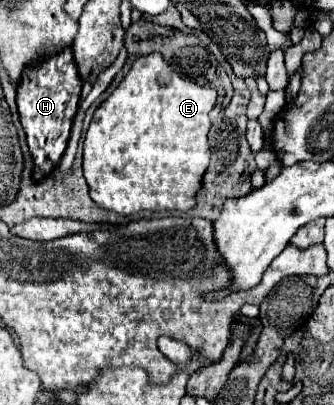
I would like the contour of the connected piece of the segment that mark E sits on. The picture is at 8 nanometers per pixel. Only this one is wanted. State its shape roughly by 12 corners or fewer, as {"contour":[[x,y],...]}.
{"contour":[[151,52],[95,110],[83,174],[129,216],[189,210],[217,92]]}

